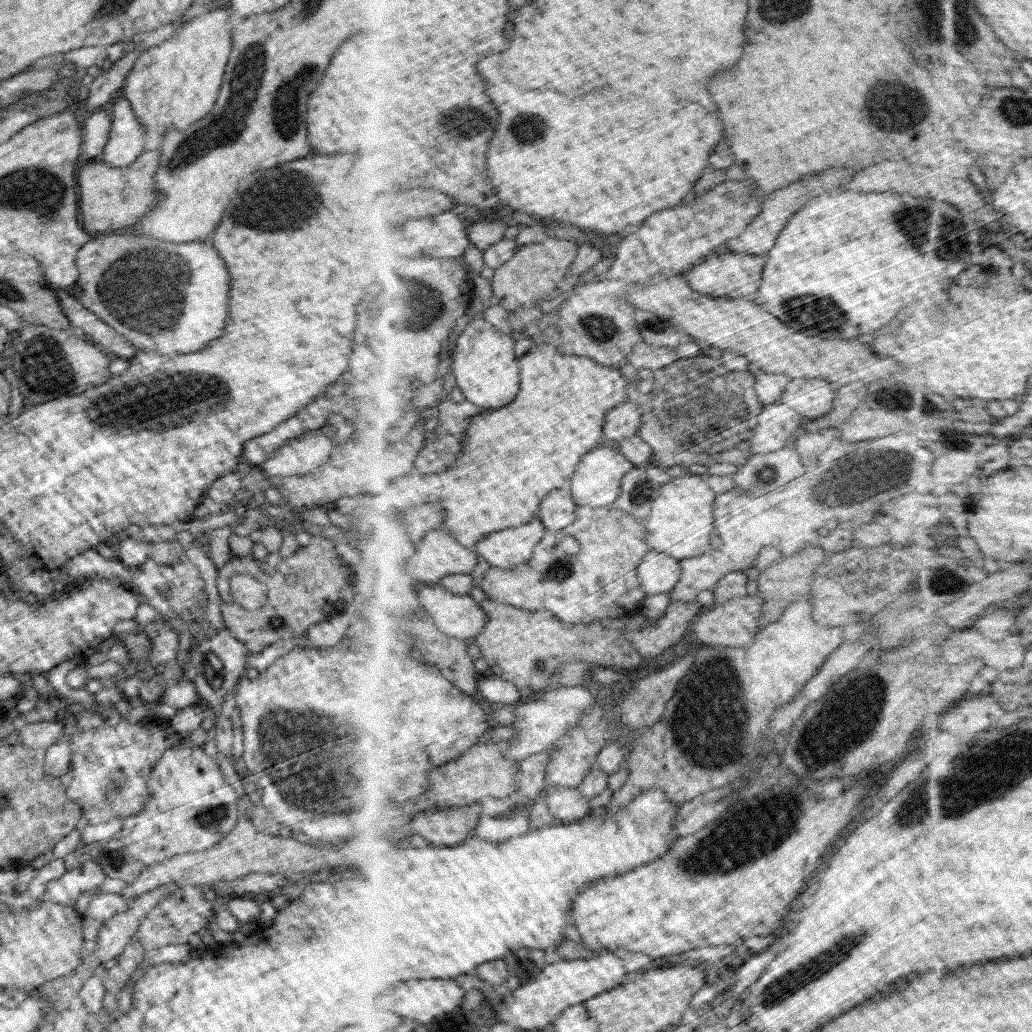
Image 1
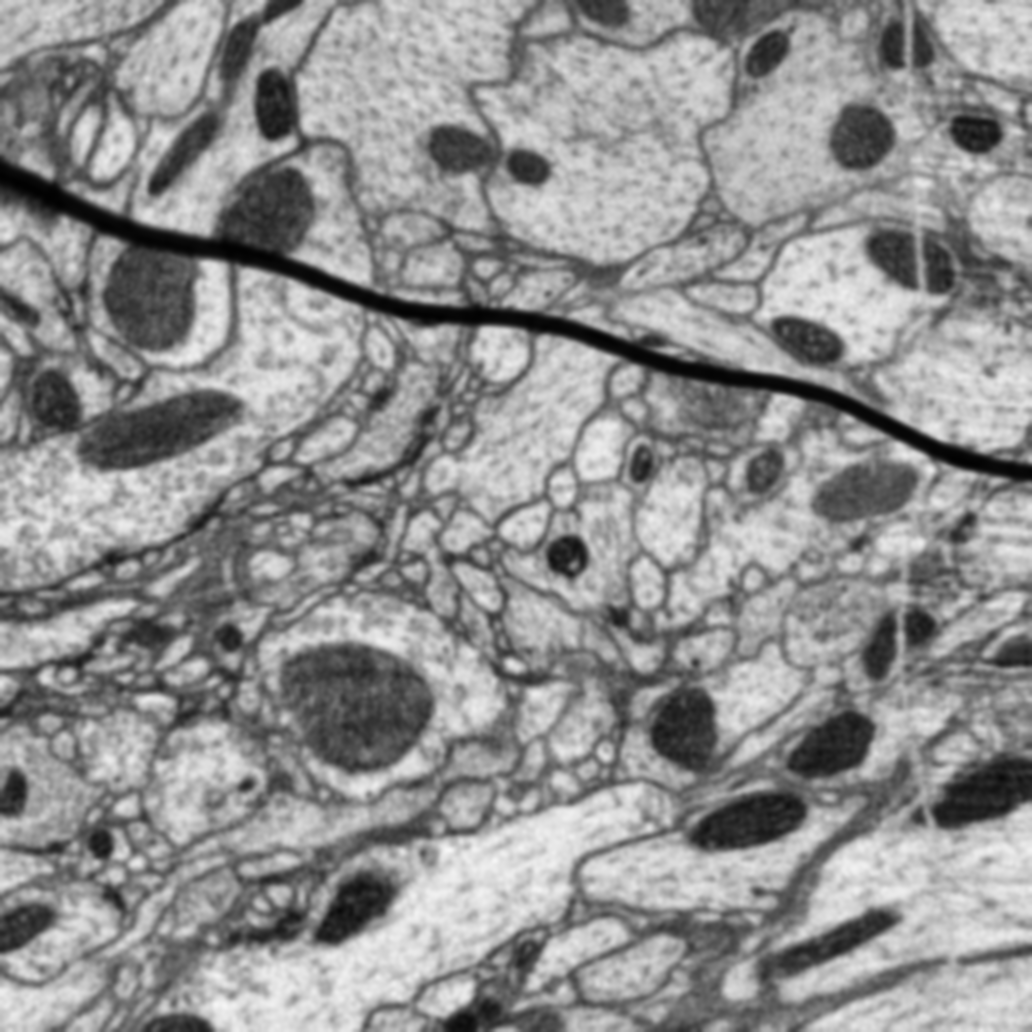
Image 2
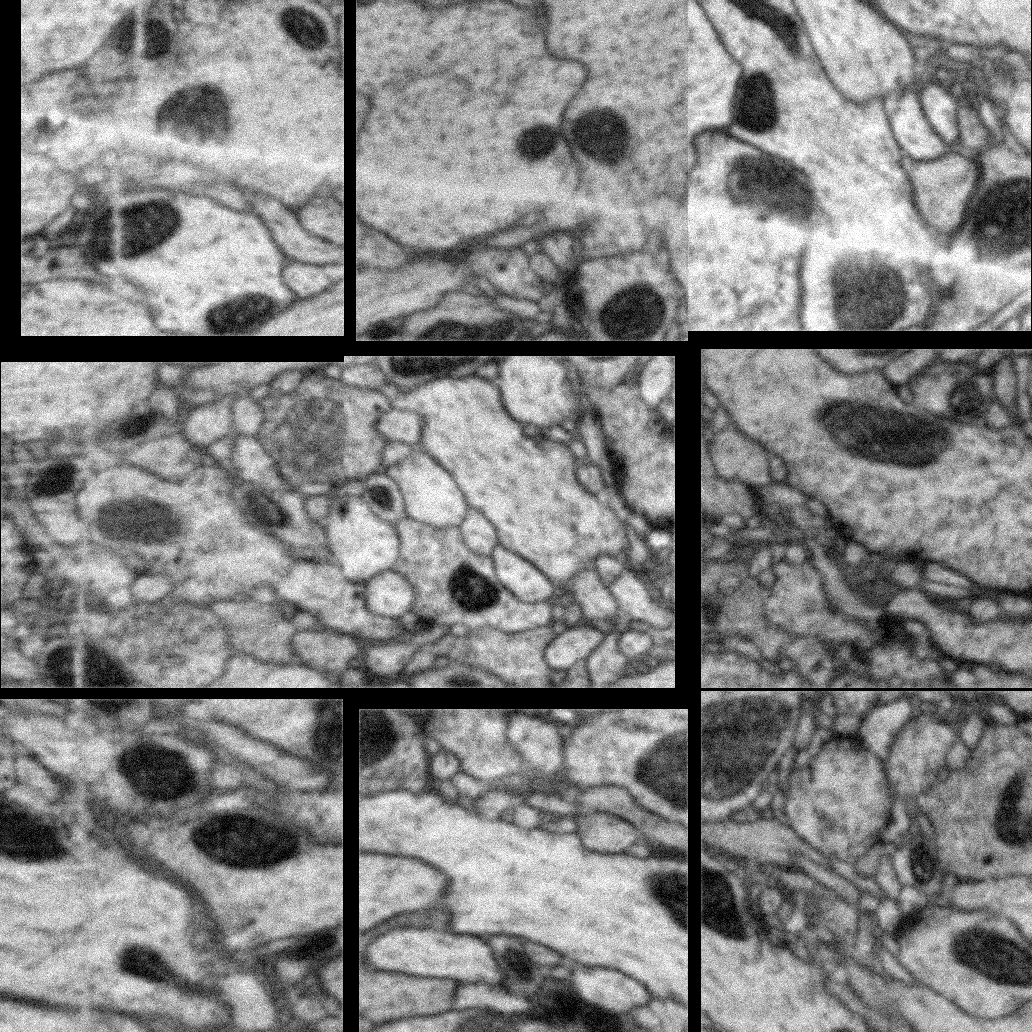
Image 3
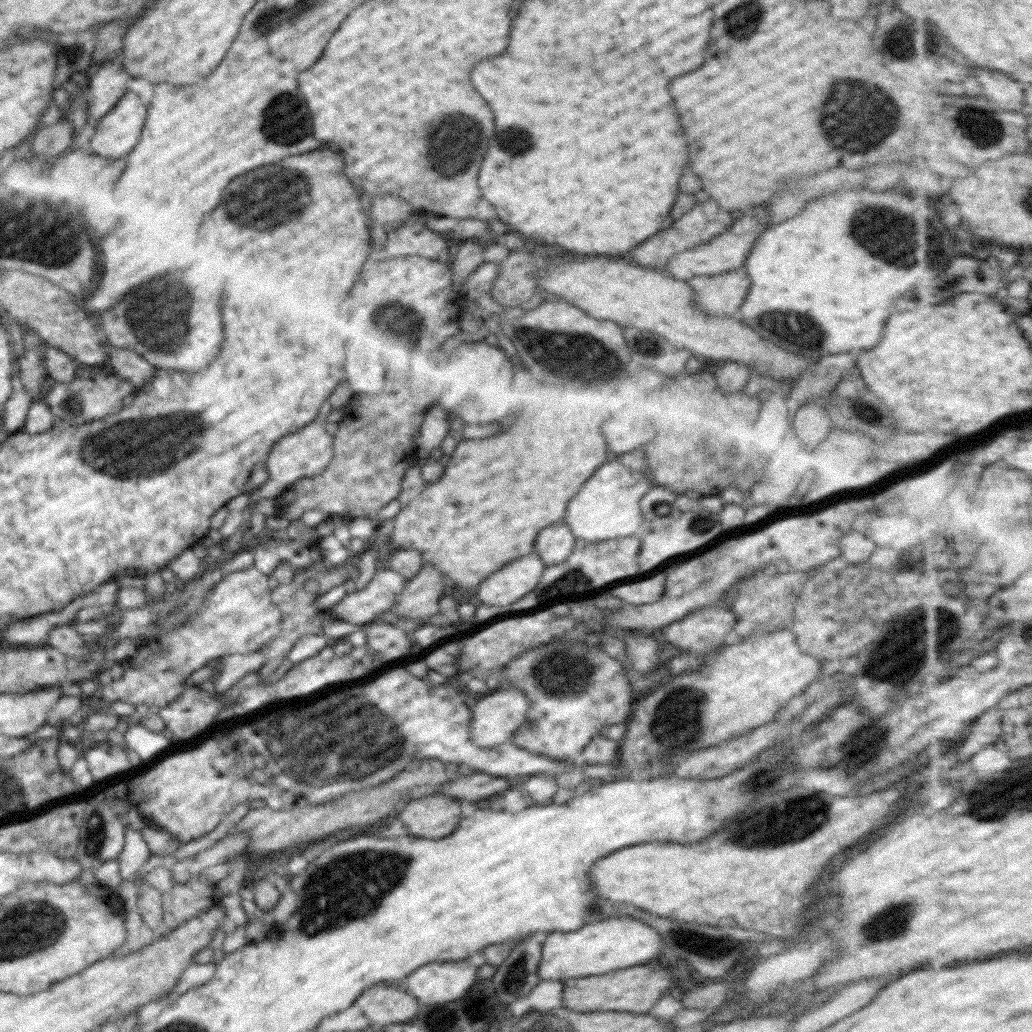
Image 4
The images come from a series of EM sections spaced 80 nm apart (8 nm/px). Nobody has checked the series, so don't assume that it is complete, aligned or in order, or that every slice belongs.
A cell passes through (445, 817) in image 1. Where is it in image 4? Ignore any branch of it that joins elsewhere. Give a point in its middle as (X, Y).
(436, 816)

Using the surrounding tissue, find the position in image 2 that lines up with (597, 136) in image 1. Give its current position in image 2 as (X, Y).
(603, 187)

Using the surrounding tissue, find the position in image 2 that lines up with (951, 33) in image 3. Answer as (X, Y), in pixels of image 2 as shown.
(84, 30)

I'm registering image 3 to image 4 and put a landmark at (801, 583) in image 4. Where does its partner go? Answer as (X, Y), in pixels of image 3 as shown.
(225, 615)

